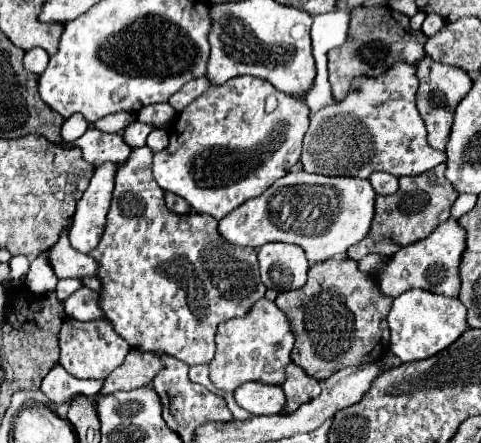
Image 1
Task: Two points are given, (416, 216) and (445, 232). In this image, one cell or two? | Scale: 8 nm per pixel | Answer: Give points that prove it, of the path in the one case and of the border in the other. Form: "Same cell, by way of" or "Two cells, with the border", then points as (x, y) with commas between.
Two cells, with the border (387, 258), (395, 255), (406, 245), (411, 245), (416, 241), (425, 239), (440, 223), (447, 221), (451, 216)

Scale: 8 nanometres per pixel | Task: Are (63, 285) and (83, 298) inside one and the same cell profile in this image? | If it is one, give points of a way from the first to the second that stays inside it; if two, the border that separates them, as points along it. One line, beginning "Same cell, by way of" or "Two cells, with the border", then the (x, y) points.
Two cells, with the border (63, 302), (66, 301), (66, 299), (68, 299), (70, 295), (73, 295), (76, 291), (78, 291), (80, 287), (84, 286)

